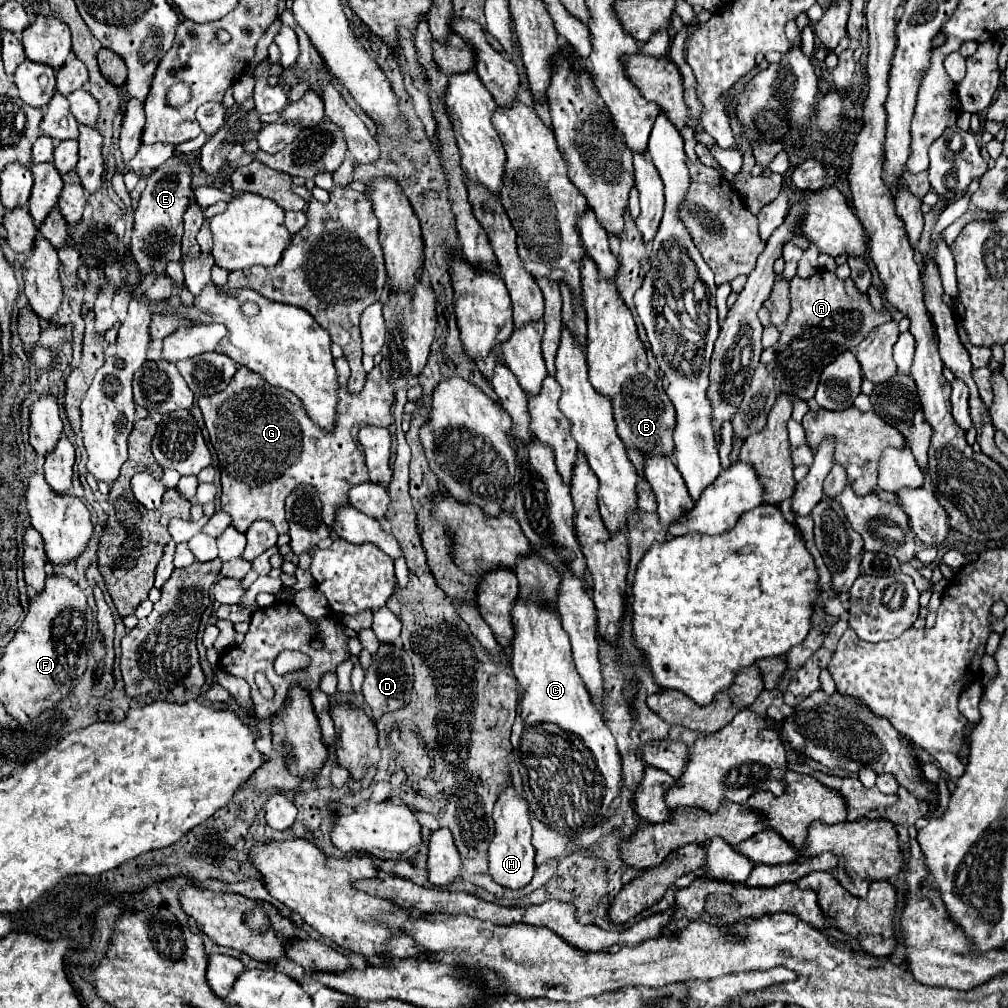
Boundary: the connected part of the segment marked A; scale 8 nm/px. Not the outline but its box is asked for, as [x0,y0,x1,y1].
[772,270,890,402]

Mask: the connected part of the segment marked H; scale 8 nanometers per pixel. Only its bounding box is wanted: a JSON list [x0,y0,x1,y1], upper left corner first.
[488,784,534,890]

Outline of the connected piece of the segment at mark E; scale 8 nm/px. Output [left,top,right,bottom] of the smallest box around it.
[132,158,194,272]

